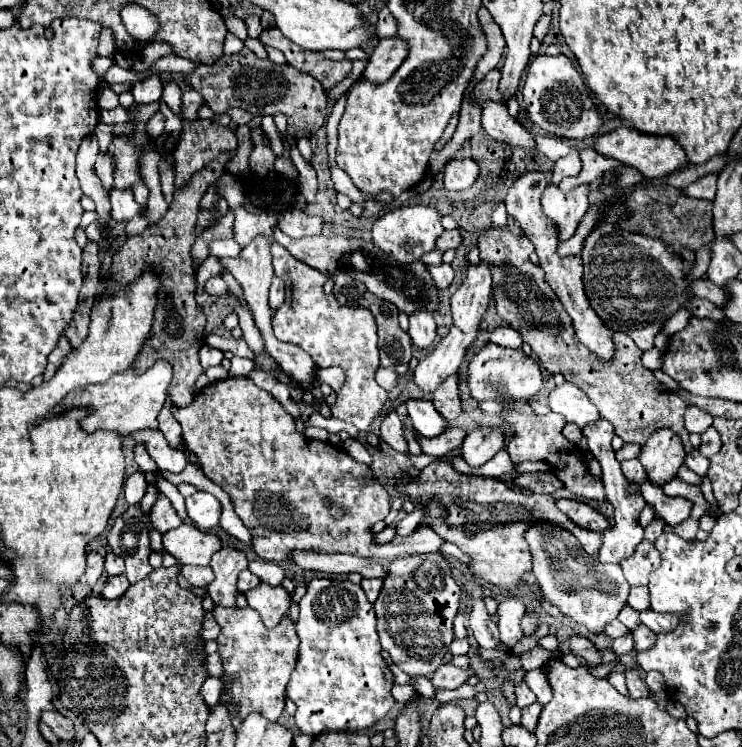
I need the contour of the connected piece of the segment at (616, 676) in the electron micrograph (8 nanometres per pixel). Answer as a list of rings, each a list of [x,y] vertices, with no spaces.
[[[613,672],[613,674],[609,674],[609,676],[607,676],[607,680],[609,680],[609,684],[611,684],[619,694],[627,696],[627,686],[625,686],[625,676],[623,676],[623,674]]]

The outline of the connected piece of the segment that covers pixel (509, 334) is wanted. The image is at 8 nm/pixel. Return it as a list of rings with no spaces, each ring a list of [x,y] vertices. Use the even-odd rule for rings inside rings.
[[[499,326],[491,332],[489,336],[489,342],[495,342],[495,344],[501,344],[501,346],[511,346],[511,348],[521,348],[523,340],[519,336],[519,332],[515,332],[513,328],[509,326]]]

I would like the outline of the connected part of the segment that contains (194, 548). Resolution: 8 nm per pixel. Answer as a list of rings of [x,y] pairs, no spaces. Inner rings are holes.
[[[181,524],[163,534],[163,550],[181,564],[209,566],[211,556],[221,550],[221,538],[215,532],[203,532],[193,524]]]

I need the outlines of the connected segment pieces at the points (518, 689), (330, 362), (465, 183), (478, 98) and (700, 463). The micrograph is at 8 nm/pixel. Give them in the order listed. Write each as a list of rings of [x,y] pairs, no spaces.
[[[525,680],[517,682],[517,686],[515,686],[515,696],[517,696],[517,706],[519,706],[519,708],[525,708],[525,706],[529,706],[529,704],[533,704],[533,702],[537,700],[535,694],[531,692],[531,688],[525,684]]]
[[[273,242],[273,268],[279,278],[285,280],[285,304],[281,304],[273,316],[273,332],[283,342],[301,346],[319,368],[339,366],[345,370],[345,386],[337,392],[337,400],[331,406],[331,418],[355,424],[361,432],[367,432],[371,422],[381,414],[387,400],[387,390],[375,382],[375,370],[379,368],[377,352],[377,326],[369,310],[351,310],[339,306],[333,294],[325,294],[323,286],[327,276],[319,270],[305,266],[305,262],[293,258],[283,246]]]
[[[455,158],[449,160],[443,168],[443,188],[445,190],[467,190],[479,174],[475,160]]]
[[[495,68],[491,70],[481,82],[477,82],[473,86],[473,90],[469,92],[469,98],[475,100],[477,104],[483,104],[483,102],[501,102],[501,94],[499,94],[499,80],[501,80],[501,72]]]
[[[695,450],[693,454],[689,454],[689,456],[685,458],[685,466],[687,466],[689,470],[693,470],[695,474],[705,476],[705,474],[707,474],[707,470],[709,470],[709,460],[707,460],[707,458],[703,458],[703,456]]]

